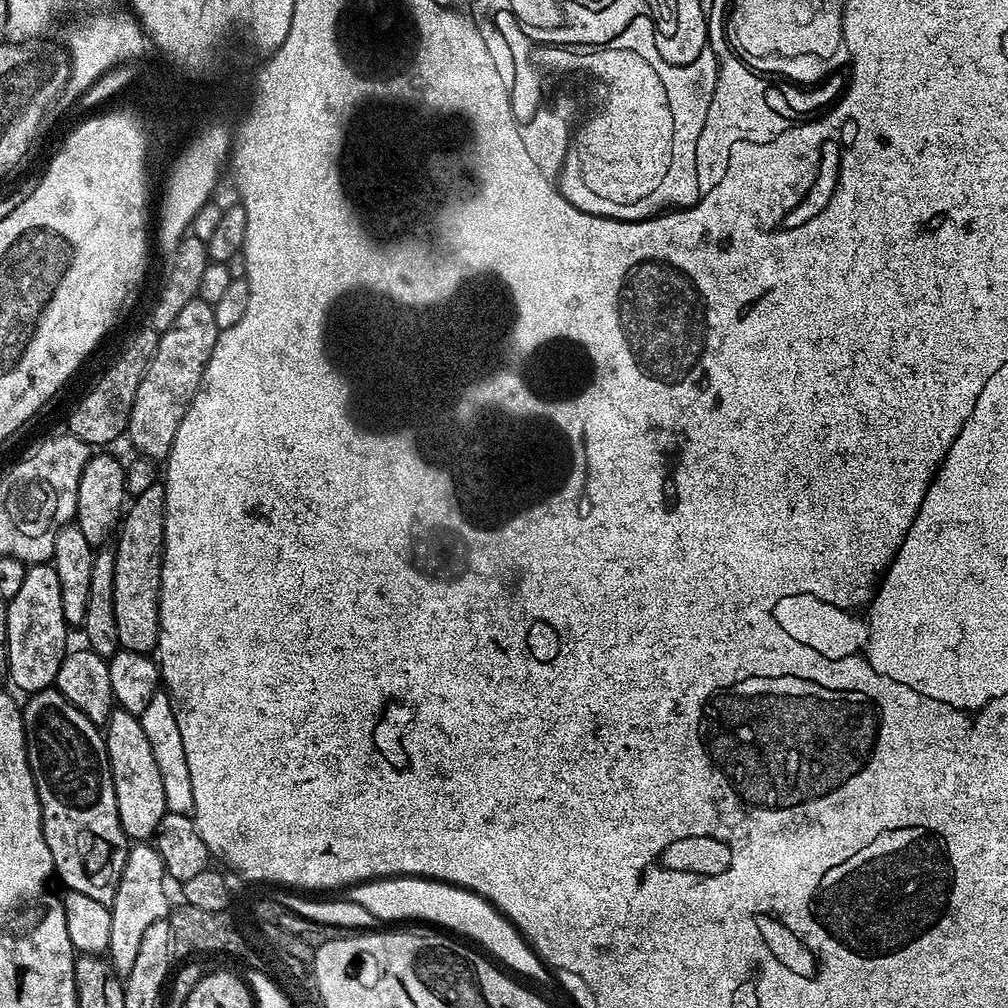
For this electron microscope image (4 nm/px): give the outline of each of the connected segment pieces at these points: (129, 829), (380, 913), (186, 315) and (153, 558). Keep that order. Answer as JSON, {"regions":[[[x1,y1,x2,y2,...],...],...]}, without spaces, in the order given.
{"regions":[[[117,707,109,718,102,732,104,745,108,751,110,774,114,778,114,798,118,802,118,818,122,822,122,830,132,842,148,842,153,839,158,830,158,822,162,822,164,813,168,811,165,791,162,788,162,775,154,762,153,751,150,750,149,739,140,725,140,717,135,712,128,712]],[[398,876,351,885,347,889,346,898,363,906,378,922,384,920,412,922,408,920,420,919,432,923,429,925,468,939,471,943,476,942,478,944,476,946,489,957,523,979,532,978,544,982,548,976,550,978,547,965,533,951,531,944,491,903,475,892,424,877]],[[199,298,189,302,170,327,159,333,154,354,142,374,138,394,134,394,126,433,126,440,140,451,137,453,143,459,167,461,174,434,178,434,178,426,202,382,220,334,218,322,214,322,212,306]],[[157,482,142,490,142,494,131,497,123,513,114,540,116,561,114,562,114,618,118,622,118,642,126,652,151,653,160,637,160,579,162,578,162,558,164,557,164,511,166,510,166,490]]]}

